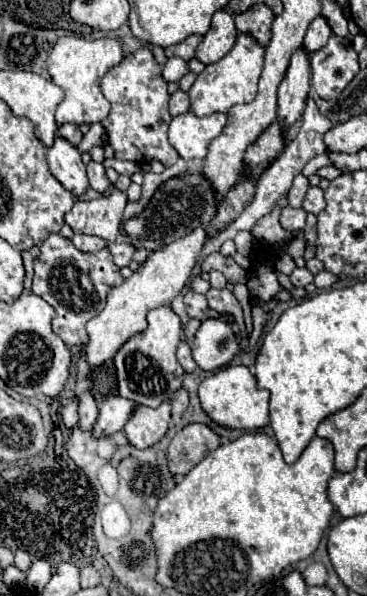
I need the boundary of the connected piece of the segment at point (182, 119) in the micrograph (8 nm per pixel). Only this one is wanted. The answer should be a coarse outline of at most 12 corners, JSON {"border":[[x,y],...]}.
{"border":[[224,113],[172,119],[168,139],[184,161],[204,159]]}

